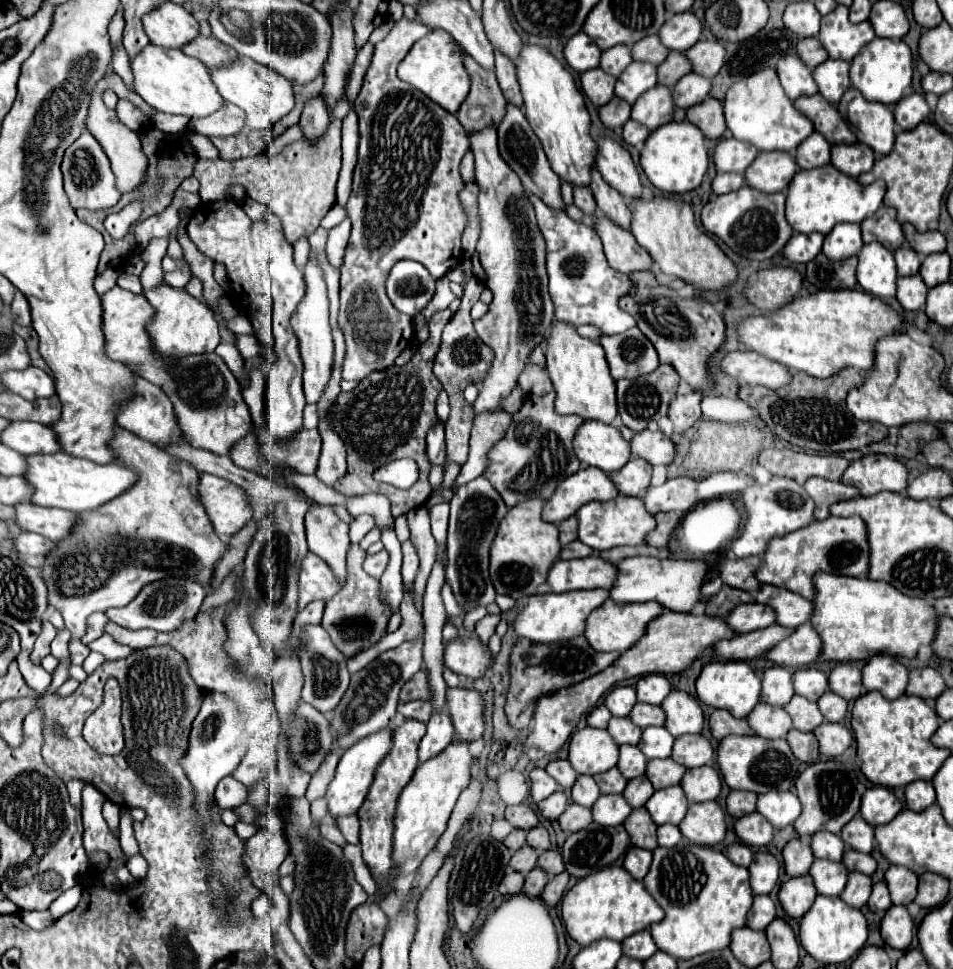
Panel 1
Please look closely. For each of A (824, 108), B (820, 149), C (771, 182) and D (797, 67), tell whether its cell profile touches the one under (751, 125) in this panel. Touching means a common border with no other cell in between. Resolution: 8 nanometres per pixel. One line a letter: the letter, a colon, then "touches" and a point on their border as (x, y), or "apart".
A: touches (804, 116)
B: touches (802, 141)
C: touches (776, 150)
D: touches (782, 85)

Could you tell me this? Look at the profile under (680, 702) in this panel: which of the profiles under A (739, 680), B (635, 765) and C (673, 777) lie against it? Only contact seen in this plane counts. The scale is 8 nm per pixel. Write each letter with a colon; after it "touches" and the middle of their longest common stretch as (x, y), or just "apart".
A: touches (698, 701)
B: apart
C: apart

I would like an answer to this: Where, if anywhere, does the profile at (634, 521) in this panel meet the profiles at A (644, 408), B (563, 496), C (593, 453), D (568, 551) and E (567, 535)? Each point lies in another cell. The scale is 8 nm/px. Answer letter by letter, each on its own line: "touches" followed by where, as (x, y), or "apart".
A: apart
B: touches (595, 500)
C: apart
D: touches (587, 545)
E: touches (577, 527)

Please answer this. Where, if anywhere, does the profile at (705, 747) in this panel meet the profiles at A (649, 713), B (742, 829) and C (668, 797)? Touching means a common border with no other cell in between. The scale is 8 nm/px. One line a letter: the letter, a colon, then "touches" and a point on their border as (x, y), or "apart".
A: apart
B: apart
C: apart

